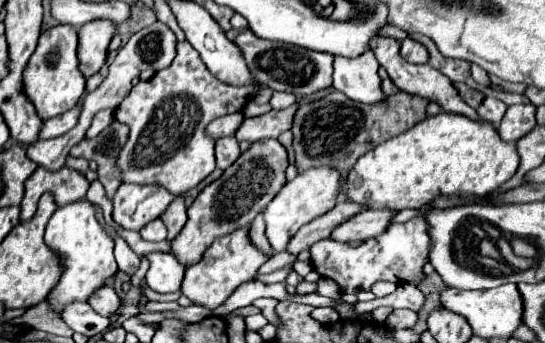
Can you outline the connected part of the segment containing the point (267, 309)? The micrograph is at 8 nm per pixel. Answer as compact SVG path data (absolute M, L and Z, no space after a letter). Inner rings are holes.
M261 298L261 300L255 300L253 304L255 304L257 308L261 308L263 316L265 316L271 324L279 326L279 316L275 316L275 306L277 306L277 300L273 300L273 298Z

